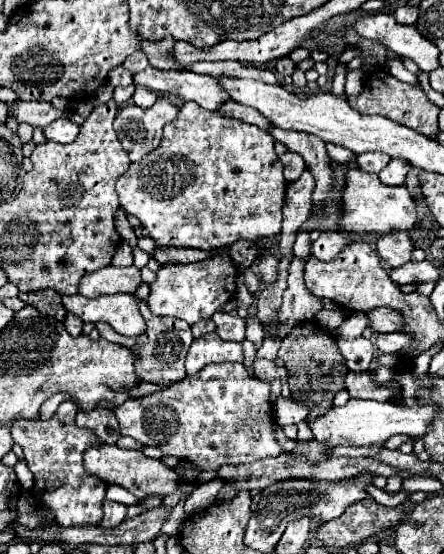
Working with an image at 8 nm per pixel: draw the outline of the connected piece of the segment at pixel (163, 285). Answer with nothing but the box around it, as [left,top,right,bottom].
[147,253,239,325]

